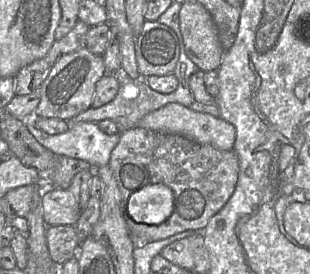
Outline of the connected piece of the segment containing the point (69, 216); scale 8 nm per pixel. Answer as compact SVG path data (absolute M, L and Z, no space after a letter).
M47 187L42 191L41 203L47 226L75 225L82 211L68 189Z

